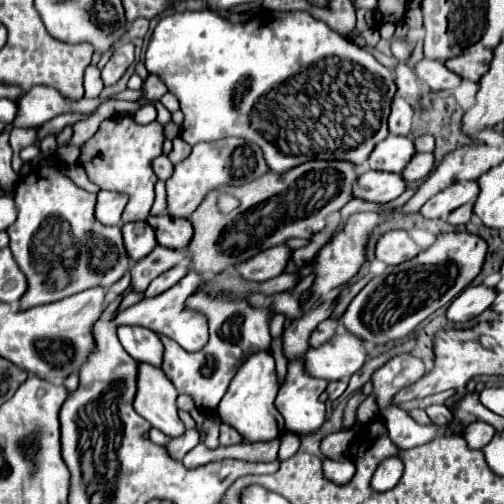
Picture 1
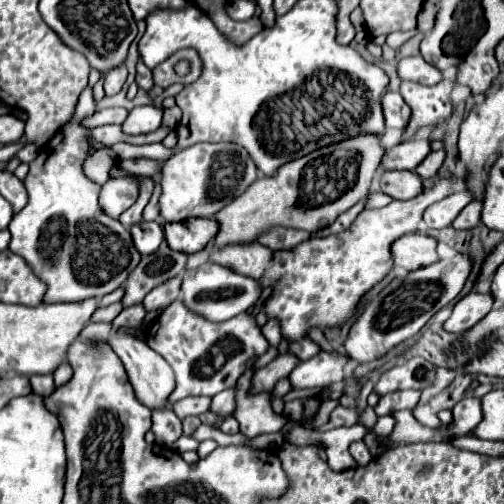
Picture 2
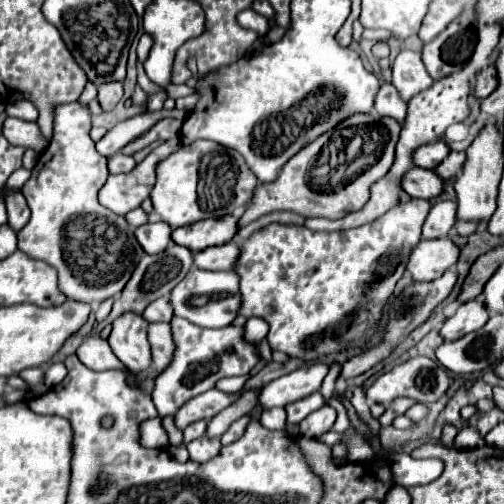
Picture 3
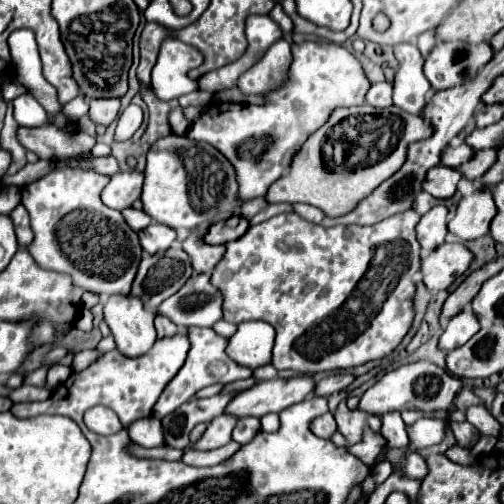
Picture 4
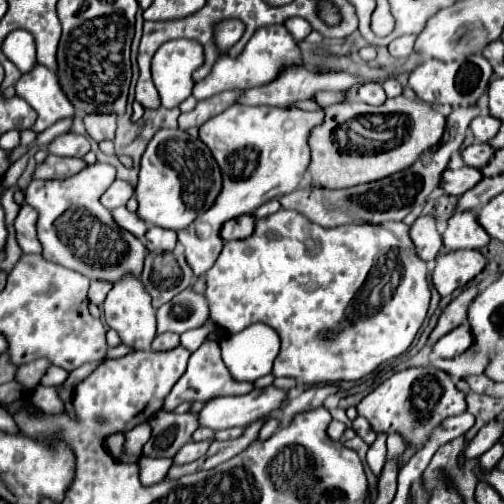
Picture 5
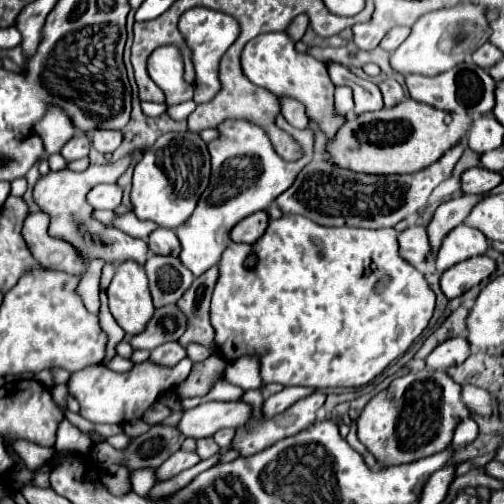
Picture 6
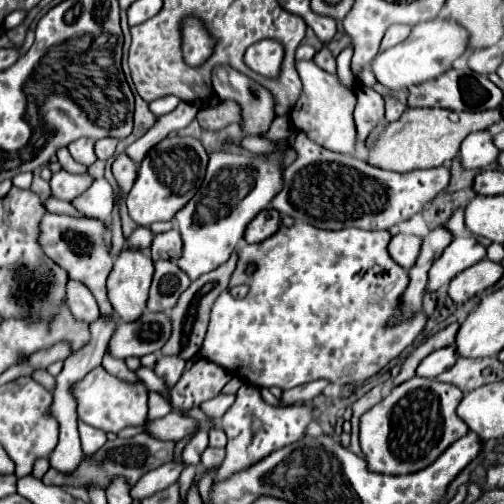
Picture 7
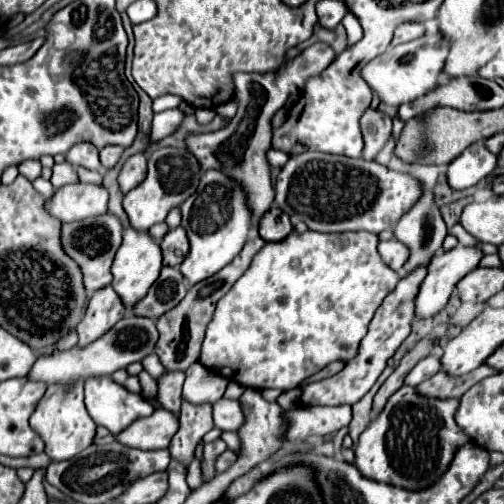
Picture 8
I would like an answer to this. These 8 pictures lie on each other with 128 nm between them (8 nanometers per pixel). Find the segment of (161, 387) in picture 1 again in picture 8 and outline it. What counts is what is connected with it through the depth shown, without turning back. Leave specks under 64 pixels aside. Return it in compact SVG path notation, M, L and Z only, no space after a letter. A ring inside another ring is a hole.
M126 228L122 248L116 252L116 258L112 264L112 274L114 274L112 288L118 292L118 296L122 298L126 308L132 308L142 296L146 296L150 284L160 276L160 270L162 270L160 244L156 240L152 240L152 236L148 236L148 232L138 232L134 228Z

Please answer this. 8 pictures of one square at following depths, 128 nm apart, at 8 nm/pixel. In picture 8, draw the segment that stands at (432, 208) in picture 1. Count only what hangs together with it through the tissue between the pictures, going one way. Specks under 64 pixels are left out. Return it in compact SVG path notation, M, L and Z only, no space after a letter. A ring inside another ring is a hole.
M398 240L380 242L380 244L378 244L378 252L380 252L382 260L388 262L394 272L398 272L398 270L404 266L406 258L408 258L408 248L406 248L404 244L400 244Z

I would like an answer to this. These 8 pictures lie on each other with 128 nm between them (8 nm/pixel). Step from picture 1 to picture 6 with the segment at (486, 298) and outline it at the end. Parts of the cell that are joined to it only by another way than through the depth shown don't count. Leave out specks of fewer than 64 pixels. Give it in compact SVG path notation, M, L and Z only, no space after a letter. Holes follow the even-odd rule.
M464 336L460 338L450 338L446 342L442 342L440 346L436 346L430 356L426 358L426 366L432 370L438 368L450 368L456 364L462 364L470 354L470 346L466 342Z

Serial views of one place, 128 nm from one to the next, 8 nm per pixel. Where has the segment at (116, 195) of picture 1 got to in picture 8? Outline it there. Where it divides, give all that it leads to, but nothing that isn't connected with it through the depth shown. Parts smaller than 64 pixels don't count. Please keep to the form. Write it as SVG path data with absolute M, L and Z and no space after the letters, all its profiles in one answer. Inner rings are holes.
M66 184L64 188L56 188L52 198L46 200L46 212L56 216L60 222L76 222L90 216L98 216L106 212L108 192L104 186L94 184Z

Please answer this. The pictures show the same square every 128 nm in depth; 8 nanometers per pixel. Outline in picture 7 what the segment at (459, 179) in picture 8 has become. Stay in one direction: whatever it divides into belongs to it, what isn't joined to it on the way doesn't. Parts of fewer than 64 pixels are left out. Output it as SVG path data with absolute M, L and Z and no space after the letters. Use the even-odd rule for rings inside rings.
M474 132L468 136L460 150L460 164L464 170L486 170L492 162L496 162L500 150L492 144L490 132Z

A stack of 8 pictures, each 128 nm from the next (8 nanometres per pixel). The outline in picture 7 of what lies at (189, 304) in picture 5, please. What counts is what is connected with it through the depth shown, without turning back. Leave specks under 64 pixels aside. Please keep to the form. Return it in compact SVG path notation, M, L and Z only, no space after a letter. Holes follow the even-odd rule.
M146 310L140 316L140 320L134 320L134 322L128 322L128 324L120 322L116 326L116 330L114 330L114 334L112 334L110 342L108 342L108 354L112 358L120 358L120 360L126 360L130 356L142 358L146 354L158 352L164 346L164 342L168 340L168 336L170 336L170 318L168 318L168 314L166 312L156 312L154 314L154 312Z

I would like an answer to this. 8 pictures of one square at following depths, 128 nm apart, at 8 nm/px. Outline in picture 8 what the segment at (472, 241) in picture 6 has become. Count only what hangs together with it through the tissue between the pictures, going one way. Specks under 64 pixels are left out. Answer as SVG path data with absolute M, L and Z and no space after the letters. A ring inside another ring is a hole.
M458 244L454 250L448 250L448 252L442 252L442 254L436 254L432 258L432 262L428 264L428 272L420 284L420 290L416 294L416 310L414 310L414 320L426 320L426 318L434 318L436 314L440 314L446 306L448 306L448 300L456 288L456 284L468 274L472 272L478 262L482 258L482 252L478 252L476 248L468 248L468 246L462 246Z

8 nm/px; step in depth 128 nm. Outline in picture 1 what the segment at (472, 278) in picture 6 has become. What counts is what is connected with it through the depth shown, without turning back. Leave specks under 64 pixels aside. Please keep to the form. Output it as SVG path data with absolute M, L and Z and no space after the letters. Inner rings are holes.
M392 230L392 232L386 232L378 244L376 244L376 258L382 260L384 264L388 266L396 266L396 264L402 264L404 260L412 260L412 256L420 254L424 248L418 246L410 236L408 232L404 230Z

